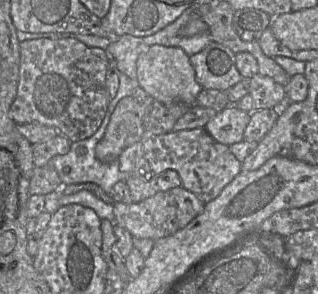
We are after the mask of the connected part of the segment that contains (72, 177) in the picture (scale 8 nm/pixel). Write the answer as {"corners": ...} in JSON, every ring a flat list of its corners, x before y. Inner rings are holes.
{"corners":[[106,113,98,130,89,138,71,143,70,151,65,155,54,156,51,165,64,185,95,183,107,194,111,193,113,186,128,177,121,172,117,160,103,163,96,157,96,146,103,138,112,113],[79,149,87,149,85,155,79,155]]}

